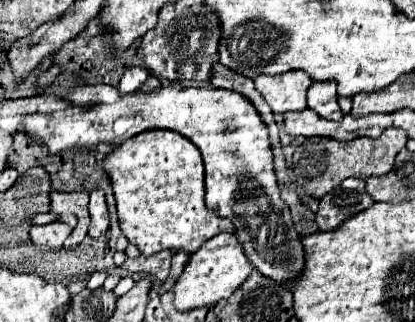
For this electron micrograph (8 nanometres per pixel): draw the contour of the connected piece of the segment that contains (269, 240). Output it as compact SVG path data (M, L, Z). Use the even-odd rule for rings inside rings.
M87 85L73 89L65 99L71 101L67 111L25 117L25 133L45 143L49 153L95 149L99 143L119 145L141 131L157 127L177 131L199 147L205 159L205 203L217 215L233 221L247 259L277 283L301 277L305 267L301 235L293 229L291 211L279 195L267 125L247 97L225 89L183 89L177 85L161 87L153 93L121 95L111 85ZM83 105L93 107L85 109Z

